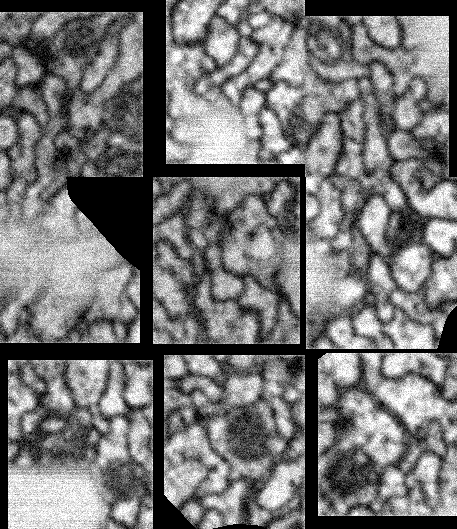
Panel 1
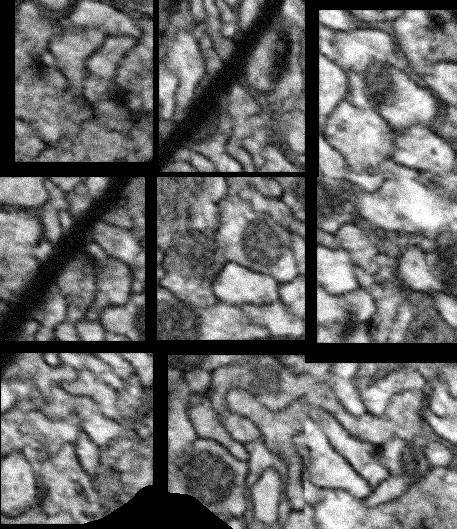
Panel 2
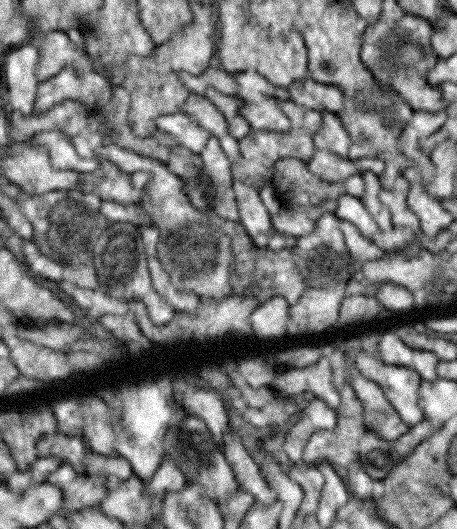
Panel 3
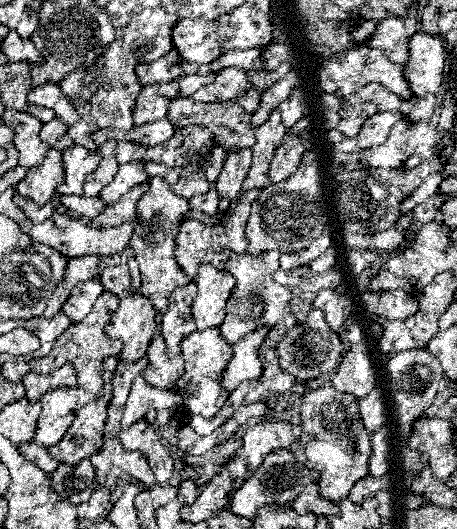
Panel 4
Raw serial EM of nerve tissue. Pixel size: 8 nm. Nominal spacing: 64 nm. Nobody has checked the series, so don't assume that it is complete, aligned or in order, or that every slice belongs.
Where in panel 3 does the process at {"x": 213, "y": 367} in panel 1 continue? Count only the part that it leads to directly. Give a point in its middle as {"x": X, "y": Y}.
{"x": 432, "y": 217}

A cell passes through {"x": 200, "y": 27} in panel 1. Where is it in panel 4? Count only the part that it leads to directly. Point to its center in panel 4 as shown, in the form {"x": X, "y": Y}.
{"x": 167, "y": 69}

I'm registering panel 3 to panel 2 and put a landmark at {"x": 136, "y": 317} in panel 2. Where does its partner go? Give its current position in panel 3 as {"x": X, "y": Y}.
{"x": 322, "y": 246}

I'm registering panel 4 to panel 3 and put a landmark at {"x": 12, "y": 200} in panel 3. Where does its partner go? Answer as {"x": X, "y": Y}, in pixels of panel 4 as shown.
{"x": 425, "y": 177}

